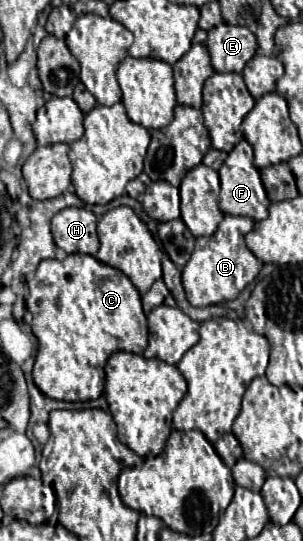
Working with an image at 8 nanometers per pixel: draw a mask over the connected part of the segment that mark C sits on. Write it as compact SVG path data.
M69 254L63 260L43 260L37 266L35 280L28 282L28 289L27 310L33 314L31 330L37 336L33 382L45 396L65 402L99 398L105 388L103 366L107 358L119 350L133 354L145 352L149 330L141 308L141 296L121 270L111 268L89 254Z

